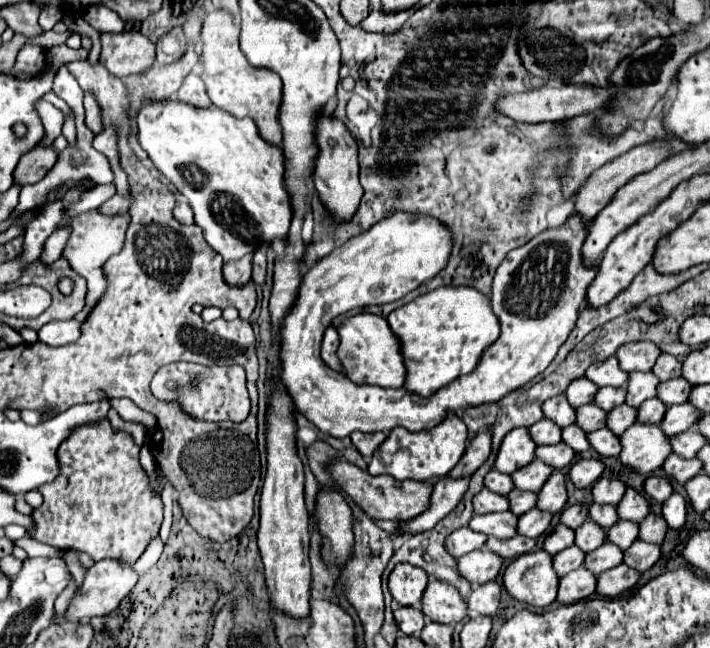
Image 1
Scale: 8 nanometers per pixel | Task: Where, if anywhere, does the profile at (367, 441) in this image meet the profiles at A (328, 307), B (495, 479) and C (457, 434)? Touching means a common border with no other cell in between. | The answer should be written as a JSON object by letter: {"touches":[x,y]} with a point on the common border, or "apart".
{"A":{"touches":[368,432]},"B":"apart","C":{"touches":[377,448]}}

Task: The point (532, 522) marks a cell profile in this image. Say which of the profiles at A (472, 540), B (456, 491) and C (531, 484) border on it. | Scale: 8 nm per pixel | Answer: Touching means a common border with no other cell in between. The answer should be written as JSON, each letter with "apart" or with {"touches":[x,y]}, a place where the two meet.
{"A":"apart","B":"apart","C":"apart"}

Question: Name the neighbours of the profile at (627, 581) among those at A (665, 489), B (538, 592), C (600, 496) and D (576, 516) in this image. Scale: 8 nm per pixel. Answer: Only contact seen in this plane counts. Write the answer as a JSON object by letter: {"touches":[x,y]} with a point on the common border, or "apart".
{"A":"apart","B":"apart","C":"apart","D":"apart"}

